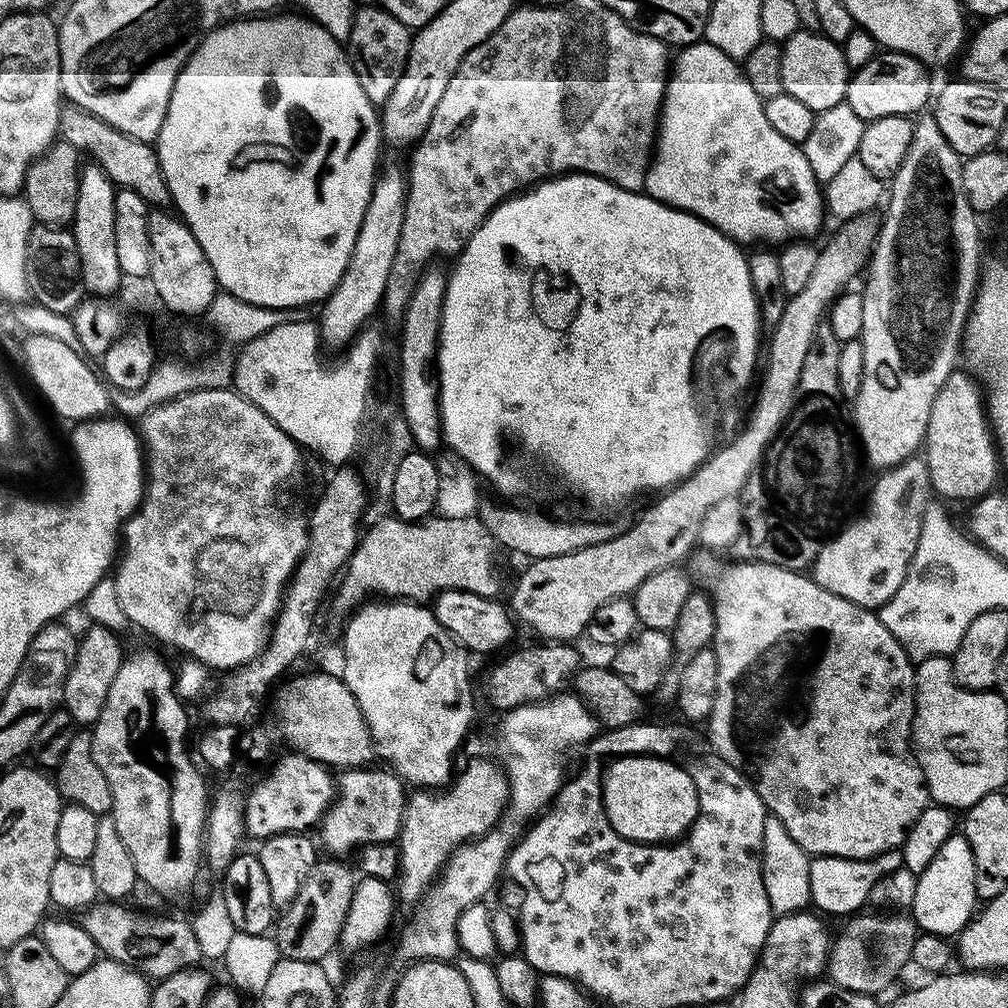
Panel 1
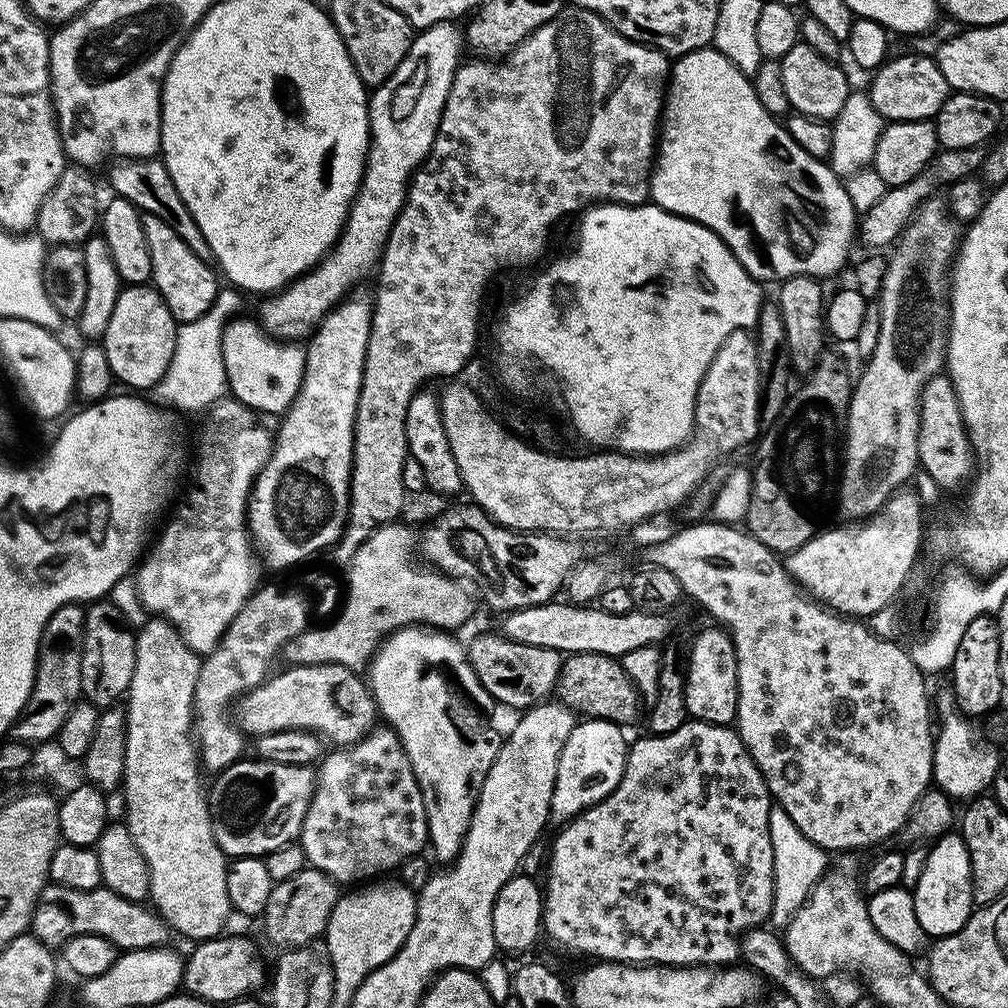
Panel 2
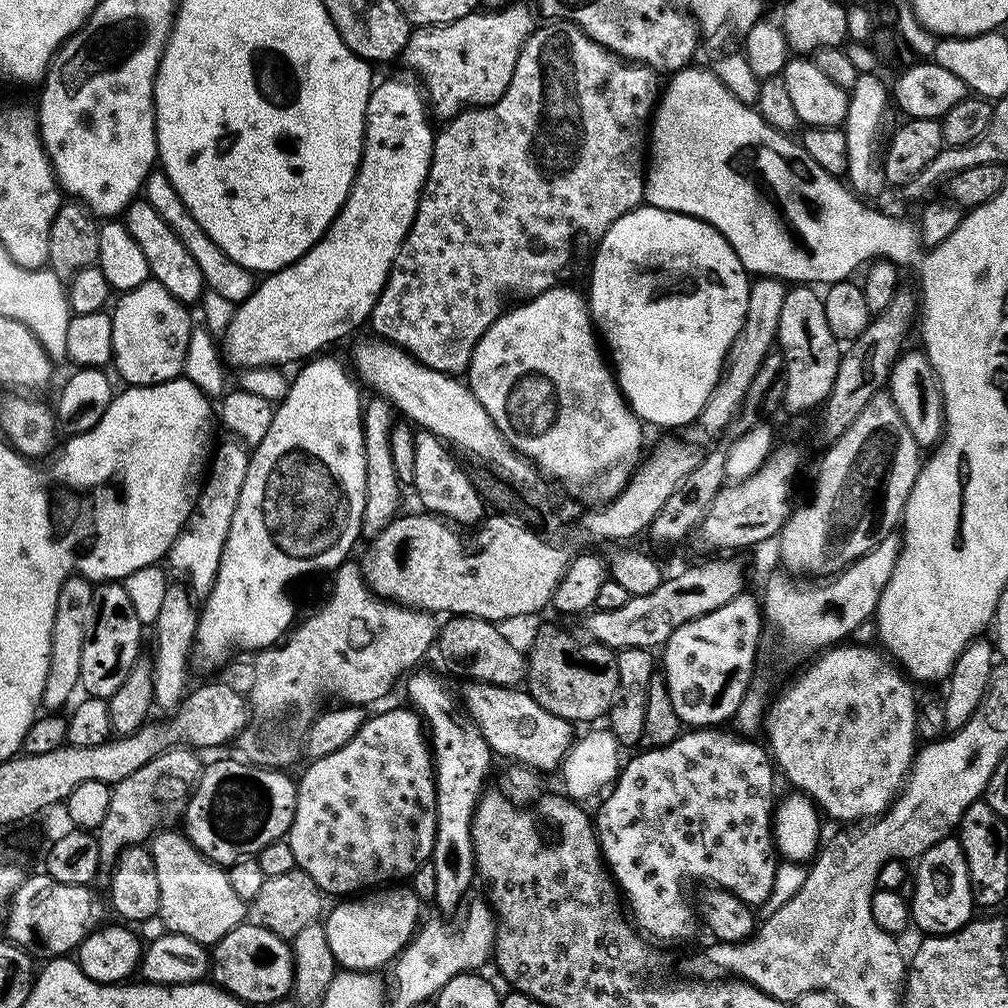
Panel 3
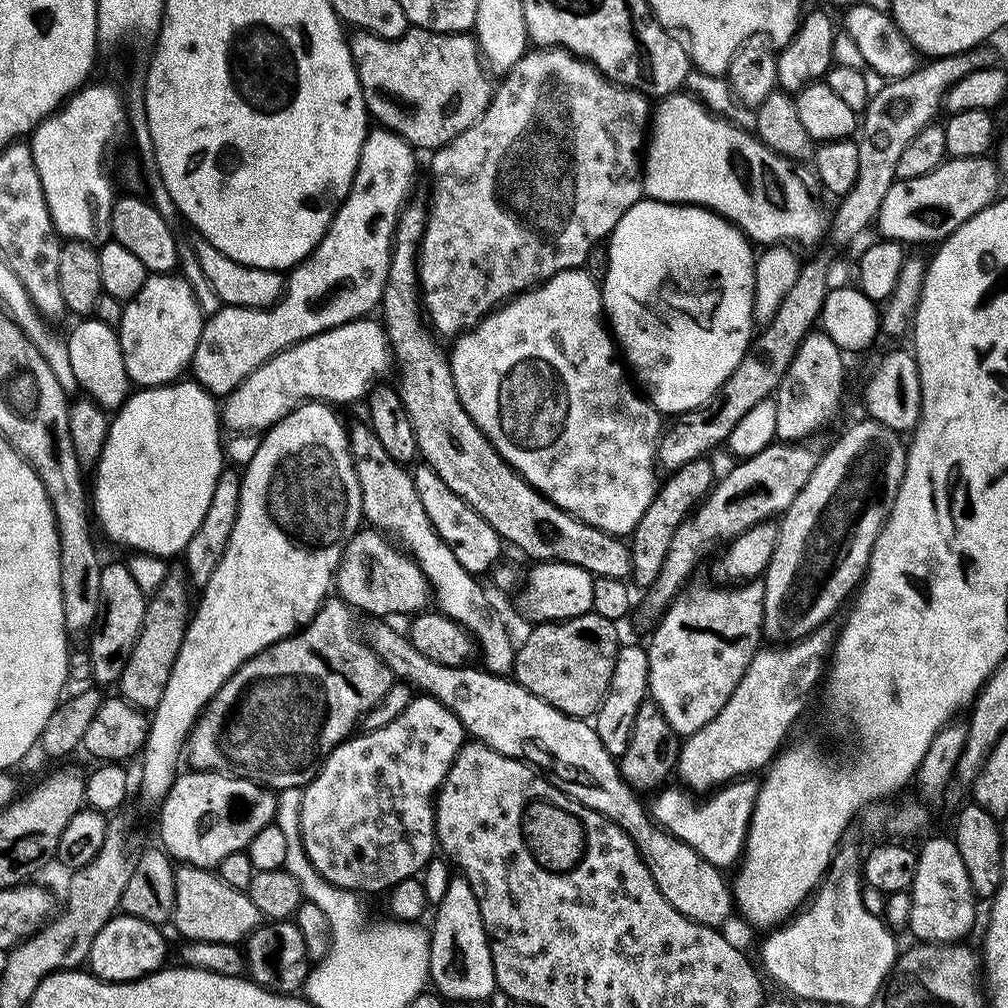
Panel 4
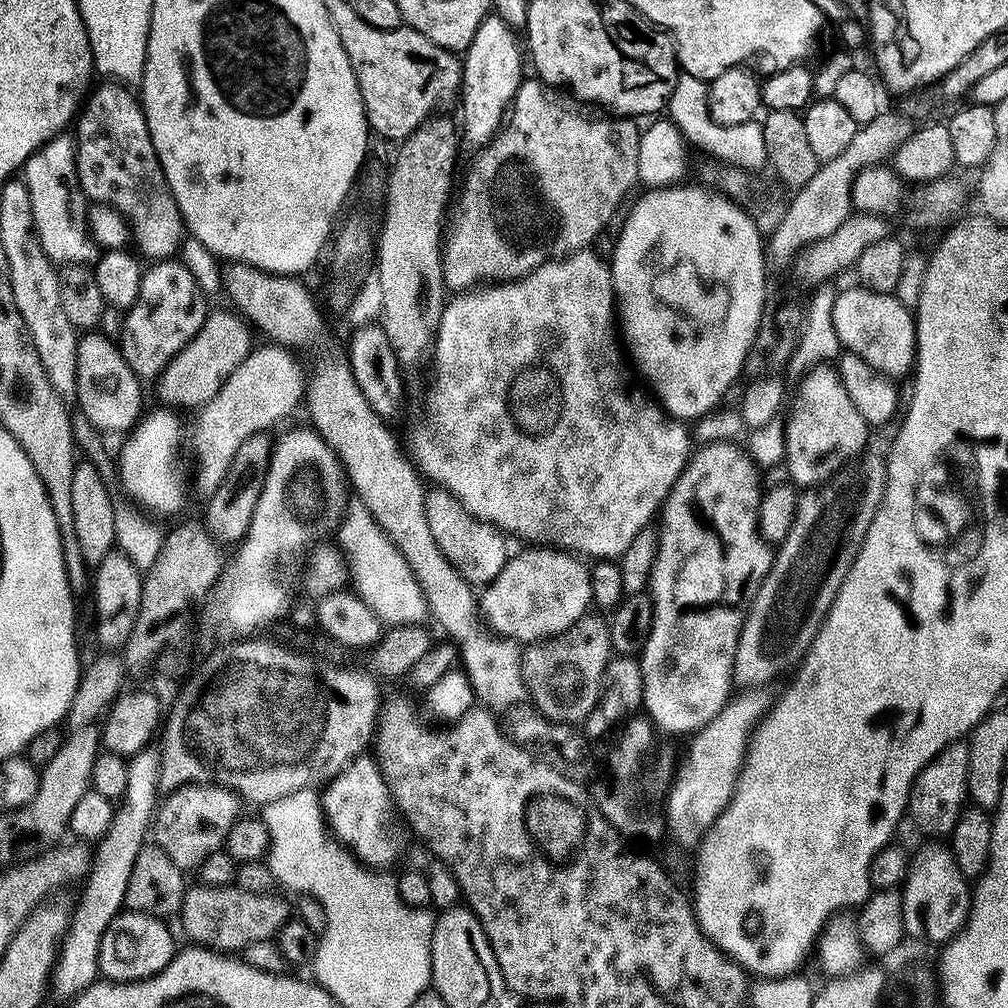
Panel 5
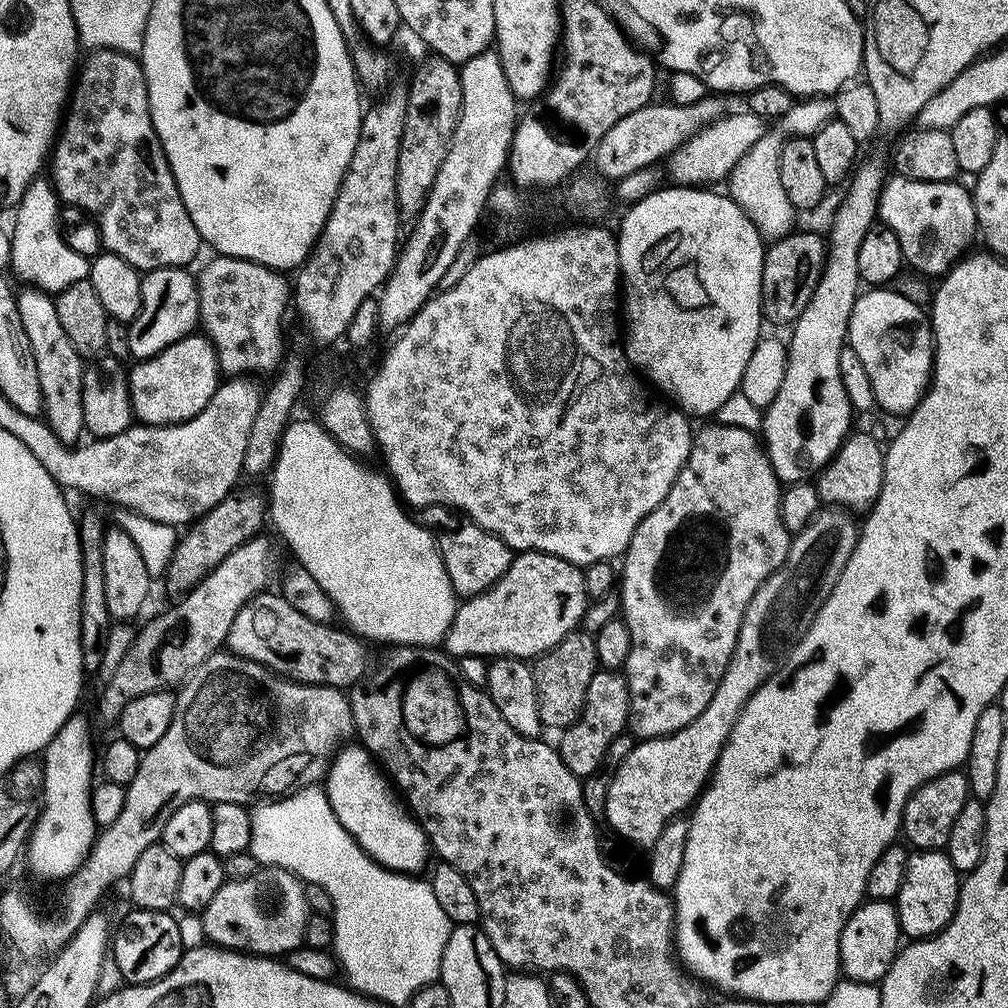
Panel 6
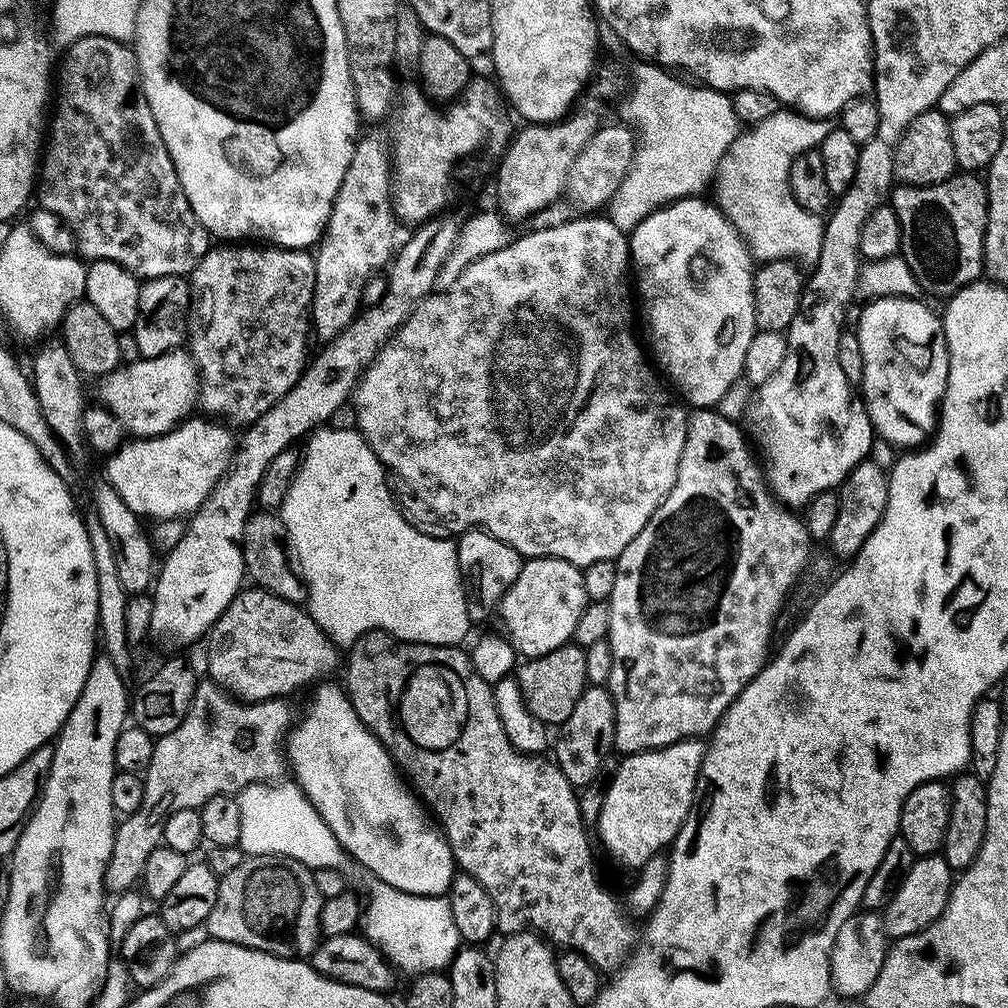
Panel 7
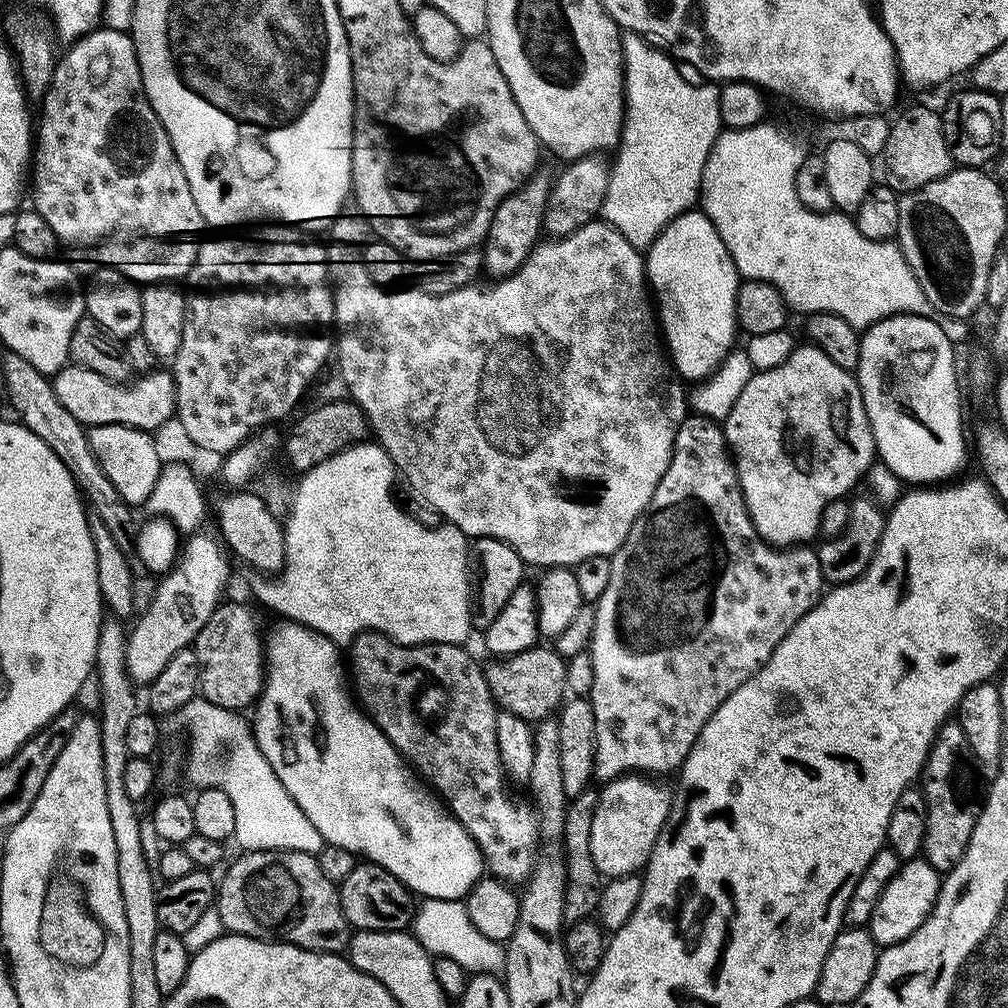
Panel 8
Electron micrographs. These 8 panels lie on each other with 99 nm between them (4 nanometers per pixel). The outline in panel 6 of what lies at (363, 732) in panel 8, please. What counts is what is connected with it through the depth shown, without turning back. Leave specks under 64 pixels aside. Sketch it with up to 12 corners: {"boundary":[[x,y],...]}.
{"boundary":[[363,746],[337,751],[328,801],[364,853],[419,873],[427,834]]}

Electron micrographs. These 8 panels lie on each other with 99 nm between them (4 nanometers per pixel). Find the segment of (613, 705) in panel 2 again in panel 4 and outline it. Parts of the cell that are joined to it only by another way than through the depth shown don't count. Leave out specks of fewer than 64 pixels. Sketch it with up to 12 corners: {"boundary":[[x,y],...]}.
{"boundary":[[589,611],[519,641],[516,683],[595,717],[622,646]]}

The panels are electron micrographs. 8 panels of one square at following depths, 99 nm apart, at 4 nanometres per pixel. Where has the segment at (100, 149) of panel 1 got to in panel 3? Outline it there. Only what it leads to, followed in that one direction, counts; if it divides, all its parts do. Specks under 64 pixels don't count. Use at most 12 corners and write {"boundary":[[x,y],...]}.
{"boundary":[[163,170],[142,199],[190,250],[207,291],[233,302],[254,291],[253,273],[198,226]]}

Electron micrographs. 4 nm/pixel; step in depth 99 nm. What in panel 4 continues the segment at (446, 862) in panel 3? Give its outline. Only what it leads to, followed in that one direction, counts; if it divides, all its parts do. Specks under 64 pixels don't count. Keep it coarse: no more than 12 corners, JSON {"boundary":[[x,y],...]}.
{"boundary":[[470,882],[435,905],[428,975],[452,1000],[497,995]]}

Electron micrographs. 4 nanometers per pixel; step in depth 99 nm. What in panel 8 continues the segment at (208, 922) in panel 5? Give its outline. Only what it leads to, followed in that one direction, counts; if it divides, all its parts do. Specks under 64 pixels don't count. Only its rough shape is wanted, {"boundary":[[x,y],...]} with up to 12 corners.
{"boundary":[[245,851],[225,933],[340,954],[353,929],[313,853]]}

